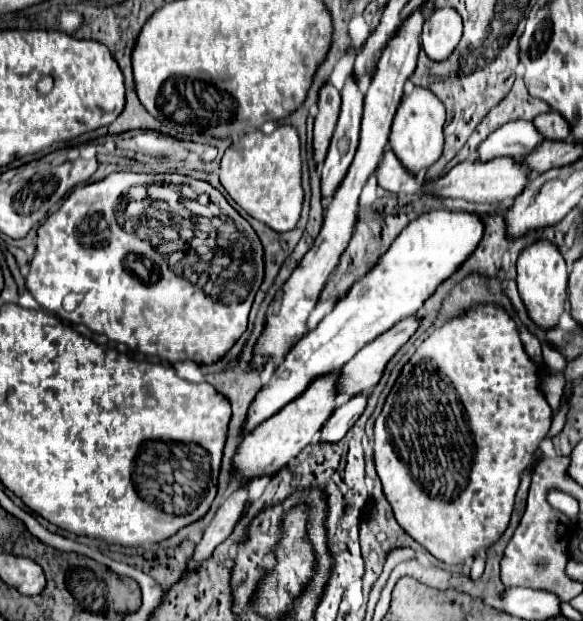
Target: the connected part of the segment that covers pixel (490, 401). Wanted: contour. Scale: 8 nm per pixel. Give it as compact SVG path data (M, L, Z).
M477 305L469 309L465 315L455 317L447 325L443 325L437 333L433 333L429 339L421 343L421 347L411 355L409 363L403 367L403 373L399 375L395 387L391 389L381 415L375 421L375 467L377 475L383 483L383 493L387 501L393 507L397 523L417 541L421 543L433 557L447 565L461 565L465 561L475 559L481 551L487 551L497 539L505 533L509 527L509 519L513 513L515 505L515 493L519 487L521 473L531 465L533 455L541 443L541 439L549 433L551 427L551 413L549 405L539 389L539 379L537 379L537 367L531 363L527 353L523 351L517 327L513 319L497 305Z

